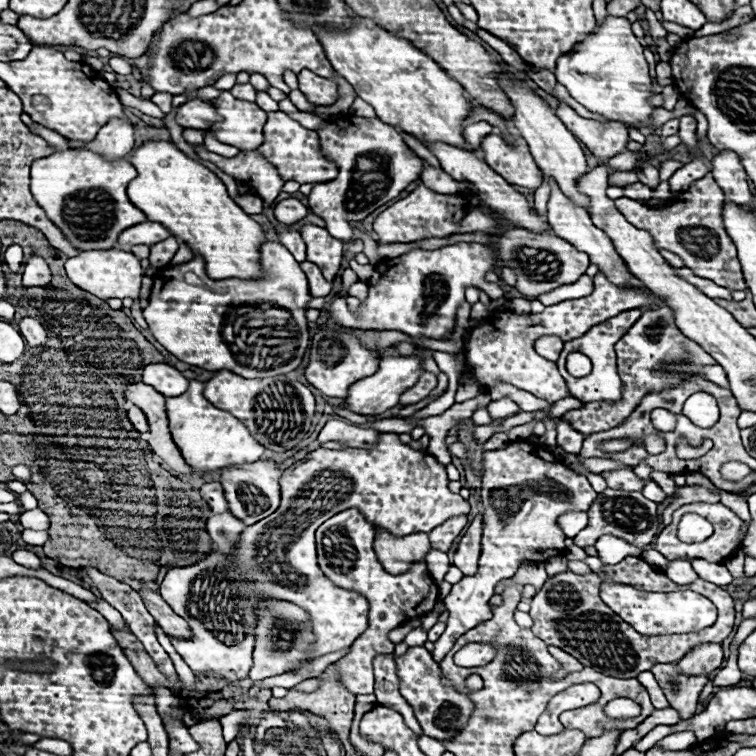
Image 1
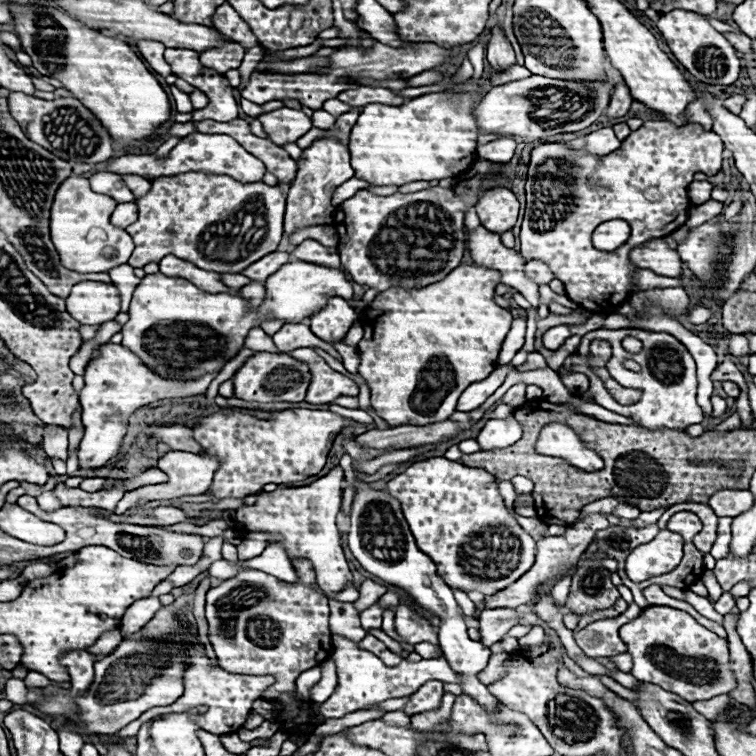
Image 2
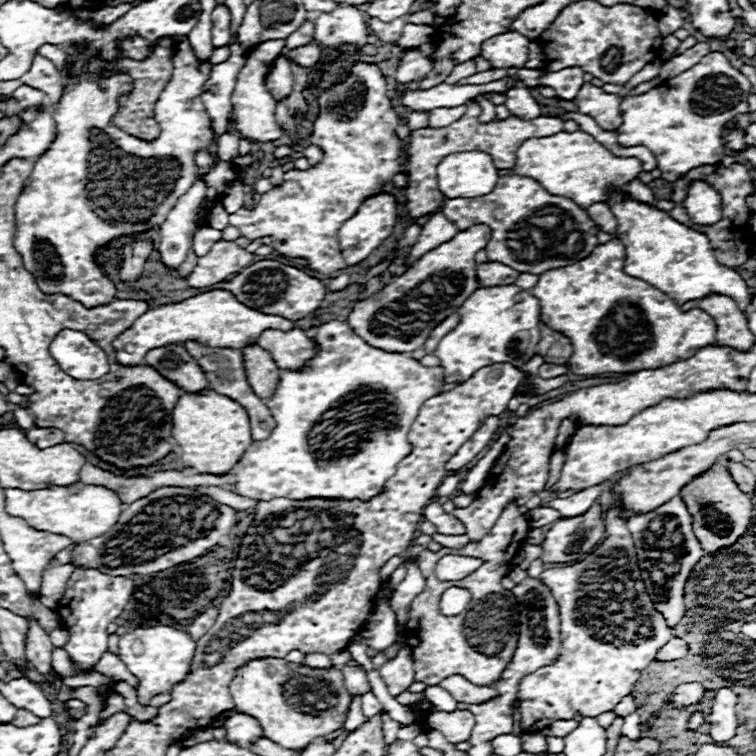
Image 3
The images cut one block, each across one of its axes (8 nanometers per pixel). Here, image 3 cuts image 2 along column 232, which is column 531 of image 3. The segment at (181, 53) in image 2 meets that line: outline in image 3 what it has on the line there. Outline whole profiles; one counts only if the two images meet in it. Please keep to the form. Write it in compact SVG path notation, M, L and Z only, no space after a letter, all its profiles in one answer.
M518 82L512 90L506 92L506 108L512 114L518 114L518 118L538 118L540 106L530 96L532 88L526 88L522 82Z

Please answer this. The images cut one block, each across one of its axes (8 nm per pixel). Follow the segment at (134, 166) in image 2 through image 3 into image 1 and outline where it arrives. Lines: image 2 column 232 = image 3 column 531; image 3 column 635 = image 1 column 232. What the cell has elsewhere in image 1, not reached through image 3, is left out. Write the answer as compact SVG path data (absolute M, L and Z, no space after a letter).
M194 146L194 152L202 160L216 164L224 174L232 176L234 180L252 186L256 196L268 204L272 204L276 196L282 192L284 180L278 178L275 167L270 162L266 162L266 158L262 158L262 154L258 154L256 150L242 150L234 158L222 158L206 150L204 146Z

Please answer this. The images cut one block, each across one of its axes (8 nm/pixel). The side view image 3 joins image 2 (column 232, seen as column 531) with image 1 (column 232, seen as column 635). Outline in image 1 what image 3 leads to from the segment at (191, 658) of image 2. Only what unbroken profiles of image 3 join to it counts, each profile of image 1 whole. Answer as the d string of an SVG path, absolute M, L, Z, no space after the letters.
M396 432L378 434L374 448L348 448L348 450L318 448L308 454L306 462L296 462L288 470L284 470L282 478L280 478L280 486L282 486L282 502L280 502L278 510L274 514L270 514L268 518L256 522L254 526L248 526L240 534L240 538L230 554L222 554L216 546L212 546L212 550L202 560L198 560L190 566L182 566L182 568L170 568L162 580L160 596L172 606L172 610L178 616L188 620L192 626L192 638L189 640L172 636L168 638L162 630L158 634L160 644L164 646L168 656L172 658L176 672L180 676L180 682L182 682L180 696L182 698L192 698L196 694L192 670L196 674L212 672L220 678L226 678L232 684L242 678L248 678L248 672L254 666L252 652L254 652L254 642L256 642L254 630L256 630L256 620L258 620L256 618L258 602L264 602L270 598L286 600L286 602L294 602L294 604L302 606L310 614L310 623L308 623L309 620L300 622L298 627L312 627L312 631L297 629L292 639L292 655L295 655L293 650L297 650L299 655L299 650L308 646L306 658L302 662L298 662L298 666L290 668L288 672L298 672L308 662L312 662L314 658L320 658L324 654L350 648L354 644L354 640L366 630L366 626L368 626L366 598L360 594L354 594L350 590L334 586L318 568L314 534L316 534L316 528L322 522L326 522L326 518L332 518L334 514L348 510L348 508L358 508L370 524L386 528L394 536L406 536L406 534L416 534L416 532L430 532L436 526L440 526L442 522L446 522L448 518L470 512L470 504L462 496L448 490L448 476L446 476L444 466L428 452L414 450L408 444L402 444Z

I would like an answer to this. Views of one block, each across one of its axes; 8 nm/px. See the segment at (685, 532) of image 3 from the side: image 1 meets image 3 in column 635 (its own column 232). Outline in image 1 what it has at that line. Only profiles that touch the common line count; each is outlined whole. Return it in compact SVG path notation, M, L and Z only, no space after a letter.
M224 512L224 514L210 516L210 530L206 532L220 546L220 550L228 552L232 544L238 540L238 534L242 530L244 530L244 524L238 518L234 518L230 512Z

